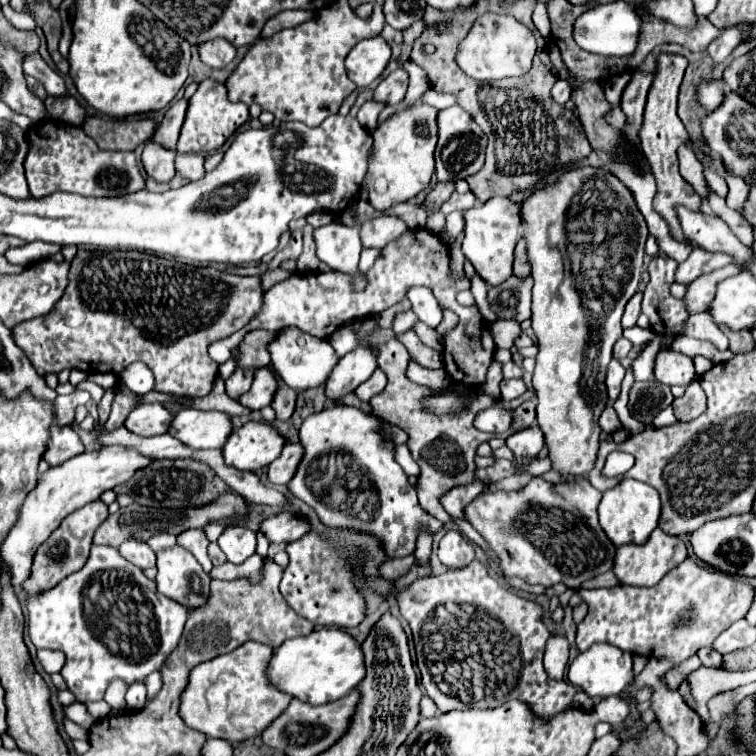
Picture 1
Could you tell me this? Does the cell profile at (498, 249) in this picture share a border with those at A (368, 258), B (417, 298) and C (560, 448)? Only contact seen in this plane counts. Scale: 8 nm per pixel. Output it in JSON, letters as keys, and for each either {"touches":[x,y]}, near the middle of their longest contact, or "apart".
{"A":"apart","B":"apart","C":{"touches":[521,219]}}

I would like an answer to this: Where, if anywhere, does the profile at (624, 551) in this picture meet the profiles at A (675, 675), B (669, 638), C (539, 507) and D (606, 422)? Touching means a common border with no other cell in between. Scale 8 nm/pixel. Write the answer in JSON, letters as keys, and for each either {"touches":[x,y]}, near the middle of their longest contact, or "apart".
{"A":"apart","B":{"touches":[659,580]},"C":{"touches":[614,558]},"D":"apart"}

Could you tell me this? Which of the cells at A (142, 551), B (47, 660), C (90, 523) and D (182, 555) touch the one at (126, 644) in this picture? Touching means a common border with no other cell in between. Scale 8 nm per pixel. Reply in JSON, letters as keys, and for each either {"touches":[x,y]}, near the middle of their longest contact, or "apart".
{"A":{"touches":[129,561]},"B":{"touches":[59,651]},"C":{"touches":[64,577]},"D":{"touches":[169,597]}}

